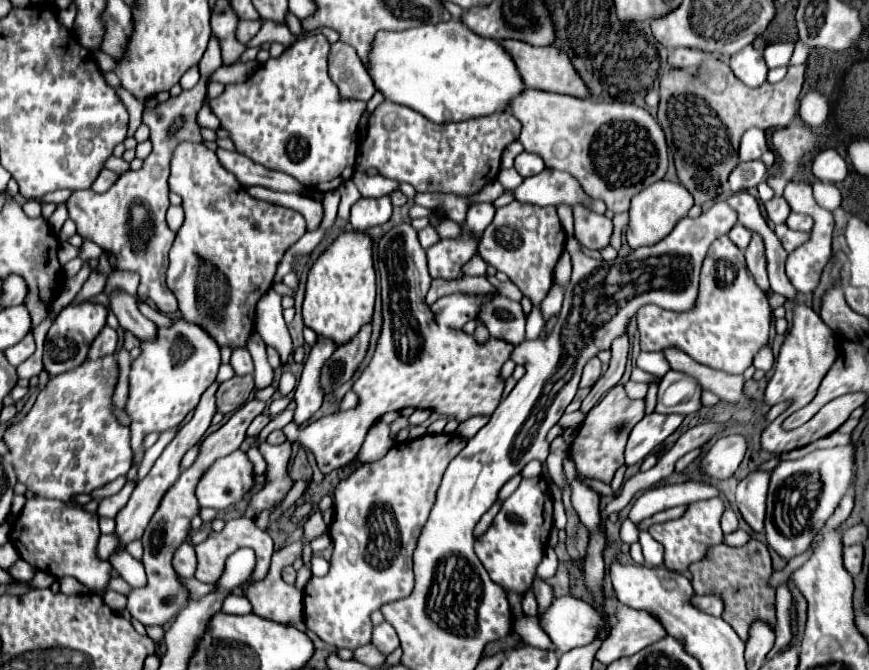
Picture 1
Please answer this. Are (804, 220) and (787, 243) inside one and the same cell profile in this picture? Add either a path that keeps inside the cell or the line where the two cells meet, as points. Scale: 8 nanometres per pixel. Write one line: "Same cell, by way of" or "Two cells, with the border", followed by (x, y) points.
Two cells, with the border (785, 224), (794, 231), (809, 232)

